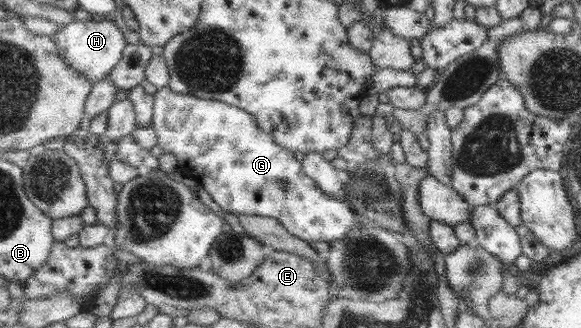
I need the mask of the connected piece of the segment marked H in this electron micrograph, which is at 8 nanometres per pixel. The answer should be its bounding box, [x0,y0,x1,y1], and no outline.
[53,18,129,83]

